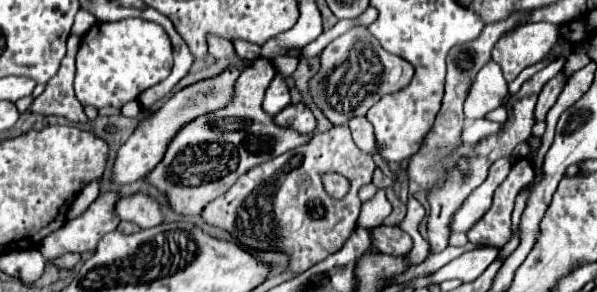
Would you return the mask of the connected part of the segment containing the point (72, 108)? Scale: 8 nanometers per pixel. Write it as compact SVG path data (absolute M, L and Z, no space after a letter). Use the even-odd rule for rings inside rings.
M71 35L67 39L67 55L61 61L57 75L45 85L45 91L33 99L29 113L65 117L77 123L89 123L83 105L73 95L73 75L75 75L75 53L79 49L79 37Z

